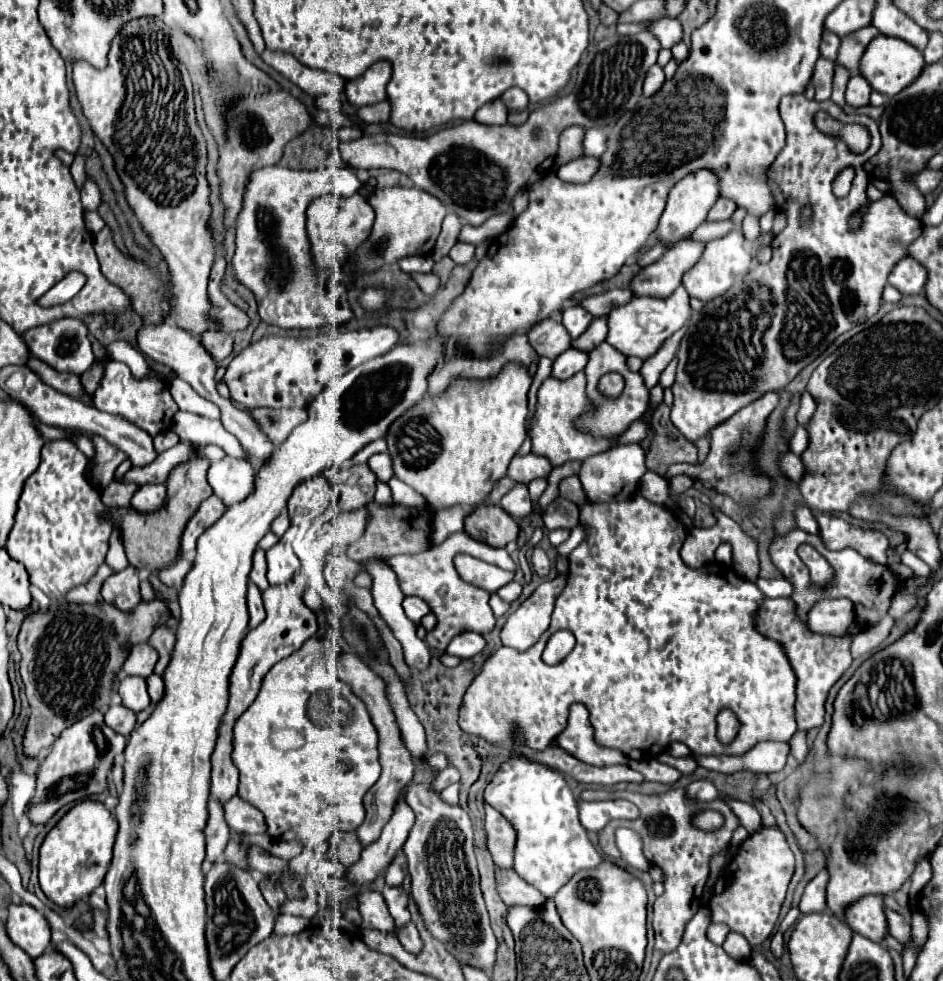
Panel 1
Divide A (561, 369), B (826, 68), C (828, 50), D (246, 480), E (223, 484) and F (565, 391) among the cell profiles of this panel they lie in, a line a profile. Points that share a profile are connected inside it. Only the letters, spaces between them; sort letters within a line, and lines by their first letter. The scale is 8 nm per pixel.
A
B
C
D E
F

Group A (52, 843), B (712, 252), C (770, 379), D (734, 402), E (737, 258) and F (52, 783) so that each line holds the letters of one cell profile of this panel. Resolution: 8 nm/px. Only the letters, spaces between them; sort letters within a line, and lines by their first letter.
A
B E
C D
F

